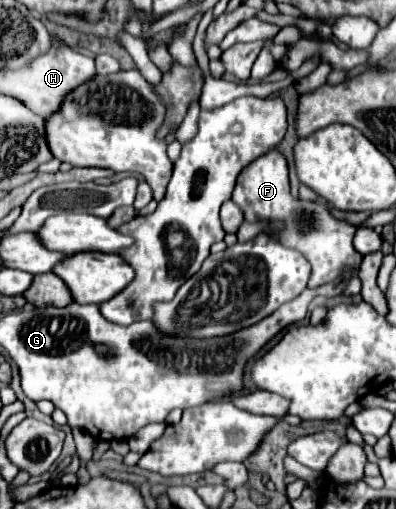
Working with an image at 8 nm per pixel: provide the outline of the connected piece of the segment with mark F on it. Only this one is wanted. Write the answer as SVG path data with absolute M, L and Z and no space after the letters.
M276 146L270 148L266 154L258 156L240 172L232 200L242 208L244 218L248 222L256 222L256 220L284 220L286 222L286 230L276 236L282 240L282 244L300 250L312 264L312 278L310 278L308 288L318 288L322 284L336 280L346 264L358 266L362 262L362 254L356 252L356 248L352 246L356 226L336 220L328 212L328 206L324 200L300 202L292 198L290 180L288 180L288 162L286 162L286 156Z

